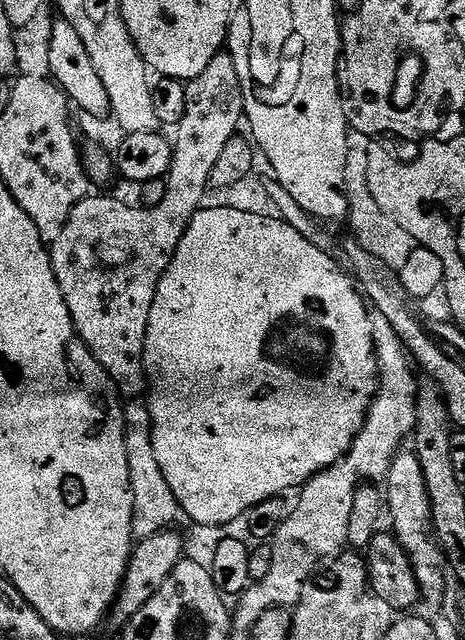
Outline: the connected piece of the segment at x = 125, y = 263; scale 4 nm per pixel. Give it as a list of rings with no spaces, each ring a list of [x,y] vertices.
[[[220,54],[216,58],[212,58],[212,62],[208,62],[208,66],[204,66],[204,70],[198,75],[195,80],[185,81],[186,97],[184,98],[184,118],[180,118],[180,122],[176,125],[175,136],[172,136],[172,147],[174,150],[174,157],[170,163],[170,170],[166,173],[164,179],[166,182],[166,193],[164,194],[164,202],[160,202],[160,206],[155,208],[143,208],[141,206],[134,206],[131,210],[130,216],[122,216],[122,208],[114,200],[109,200],[106,196],[97,196],[91,194],[86,199],[80,201],[72,210],[72,214],[68,218],[68,222],[62,227],[62,233],[58,238],[52,241],[52,247],[49,249],[50,264],[54,267],[54,277],[62,291],[64,302],[70,311],[70,318],[74,322],[77,335],[80,340],[90,347],[90,352],[96,359],[102,363],[101,371],[107,377],[111,376],[116,383],[117,387],[123,393],[143,391],[144,388],[144,357],[146,355],[146,327],[148,326],[148,318],[152,310],[152,302],[154,295],[158,289],[160,278],[168,270],[170,260],[174,257],[174,251],[178,249],[178,244],[182,240],[182,235],[186,232],[186,228],[190,225],[190,219],[195,216],[197,212],[203,207],[206,192],[208,196],[208,185],[210,182],[210,175],[212,174],[212,166],[216,166],[216,162],[220,158],[221,151],[224,146],[228,146],[230,140],[235,139],[238,128],[238,123],[241,125],[244,120],[244,95],[242,92],[242,84],[240,78],[237,77],[236,66],[233,65],[233,59],[229,54]]]

